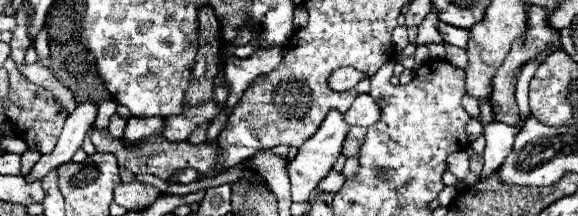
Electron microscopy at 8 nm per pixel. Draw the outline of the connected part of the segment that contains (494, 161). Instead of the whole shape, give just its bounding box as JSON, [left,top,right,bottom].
[480,121,518,177]

